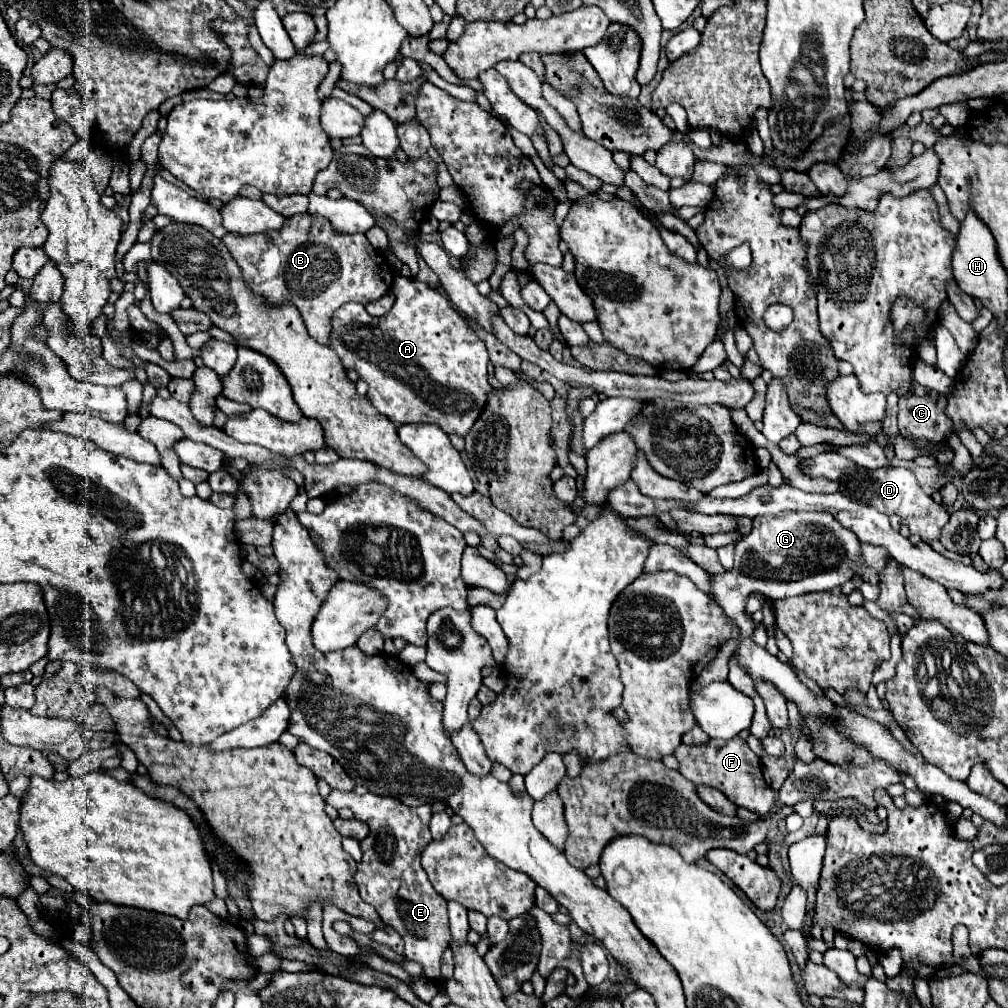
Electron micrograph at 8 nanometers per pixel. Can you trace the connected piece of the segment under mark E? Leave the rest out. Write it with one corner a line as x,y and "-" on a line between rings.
336,789
330,793
326,803
332,807
348,807
356,819
368,823
370,835
362,841
364,857
354,875
360,897
374,905
376,913
386,925
400,933
406,945
404,955
422,965
422,975
436,983
444,981
440,973
440,957
450,943
446,899
434,891
426,871
420,865
420,853
432,841
428,829
432,807
428,803
406,807
392,797
380,797
374,793
356,795
354,791
346,793

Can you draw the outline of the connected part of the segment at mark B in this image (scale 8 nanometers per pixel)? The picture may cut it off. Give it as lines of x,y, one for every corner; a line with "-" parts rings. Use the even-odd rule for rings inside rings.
294,215
288,217
284,227
280,231
266,231
258,235
226,235
224,245
240,265
244,273
244,281
260,295
266,297
268,303
280,303
280,301
290,301
298,307
300,315
304,317
304,323
308,327
308,333
318,341
318,343
328,343
330,337
330,317
332,313
348,303
348,301
358,301
358,303
374,303
380,297
384,297
390,291
390,285
394,281
394,273
386,257
376,251
366,235
350,235
350,233
338,233
332,229
330,221
320,215

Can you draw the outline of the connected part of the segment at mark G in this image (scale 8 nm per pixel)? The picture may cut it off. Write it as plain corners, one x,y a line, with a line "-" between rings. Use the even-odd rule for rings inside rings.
796,511
786,519
774,515
762,515
754,519
752,531
736,543
734,567
728,573
712,577
712,593
724,613
740,627
740,638
730,640
718,651
718,657
700,673
698,681
724,681
728,679
728,659
739,646
741,639
752,637
752,619
745,613
745,602
750,593
764,593
768,599
784,599
790,595
804,595
812,591
826,591
840,587
854,575
874,586
880,585
878,575
872,569
858,567
860,541
852,531
842,527
830,513
806,513

